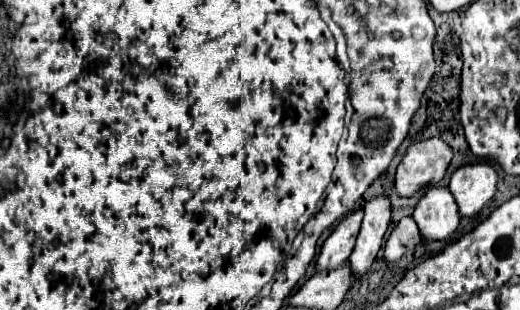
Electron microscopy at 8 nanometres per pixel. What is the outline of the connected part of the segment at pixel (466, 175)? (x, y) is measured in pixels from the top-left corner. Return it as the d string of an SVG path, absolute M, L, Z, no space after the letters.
M467 163L451 175L449 189L457 201L459 213L475 215L497 191L499 175L491 163Z

